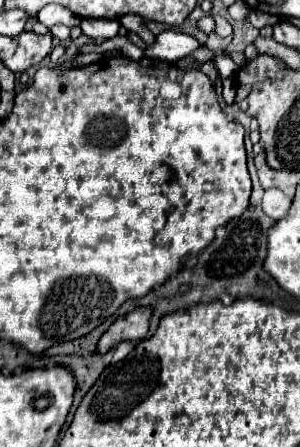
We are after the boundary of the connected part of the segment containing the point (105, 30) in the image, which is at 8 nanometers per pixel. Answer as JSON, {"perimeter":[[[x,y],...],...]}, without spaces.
{"perimeter":[[[82,19],[83,33],[93,40],[113,39],[121,27],[118,19]]]}

